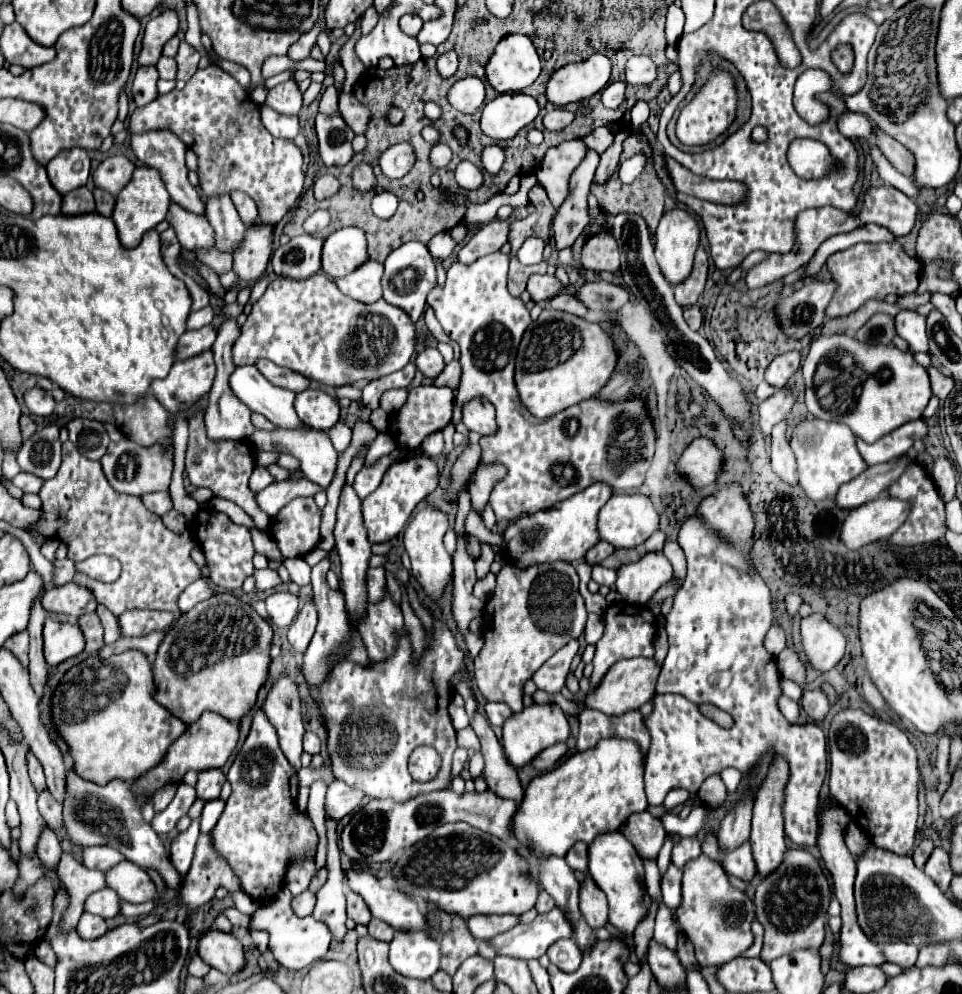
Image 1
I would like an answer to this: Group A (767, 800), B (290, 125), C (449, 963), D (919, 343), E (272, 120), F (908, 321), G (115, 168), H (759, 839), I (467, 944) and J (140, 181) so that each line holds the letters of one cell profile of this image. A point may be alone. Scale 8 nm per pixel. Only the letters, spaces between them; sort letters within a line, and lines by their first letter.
A H
B E
C I
D F
G
J

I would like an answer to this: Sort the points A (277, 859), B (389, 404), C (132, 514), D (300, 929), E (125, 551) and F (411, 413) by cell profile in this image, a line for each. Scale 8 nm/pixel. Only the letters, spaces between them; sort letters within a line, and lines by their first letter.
A
B
C E
D
F

